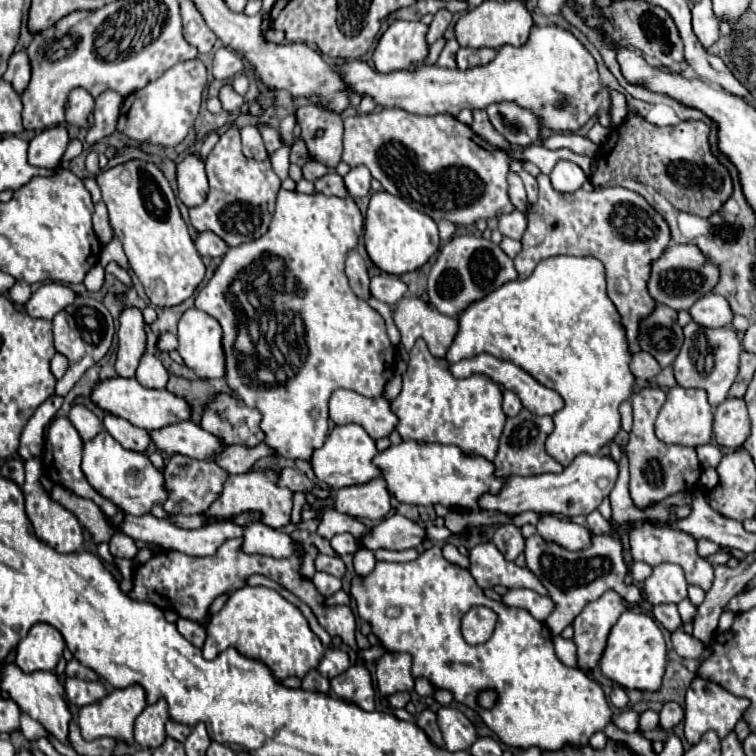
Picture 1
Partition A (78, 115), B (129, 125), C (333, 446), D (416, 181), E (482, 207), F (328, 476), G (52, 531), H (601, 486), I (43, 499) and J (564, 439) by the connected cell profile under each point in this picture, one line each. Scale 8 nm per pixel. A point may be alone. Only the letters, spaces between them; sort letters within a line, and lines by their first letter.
A
B
C F
D E
G I
H
J

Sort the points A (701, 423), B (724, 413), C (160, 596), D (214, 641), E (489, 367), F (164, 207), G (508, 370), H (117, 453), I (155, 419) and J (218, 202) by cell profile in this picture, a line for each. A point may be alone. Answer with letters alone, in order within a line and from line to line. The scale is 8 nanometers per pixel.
A
B
C
D
E G
F
H
I
J

